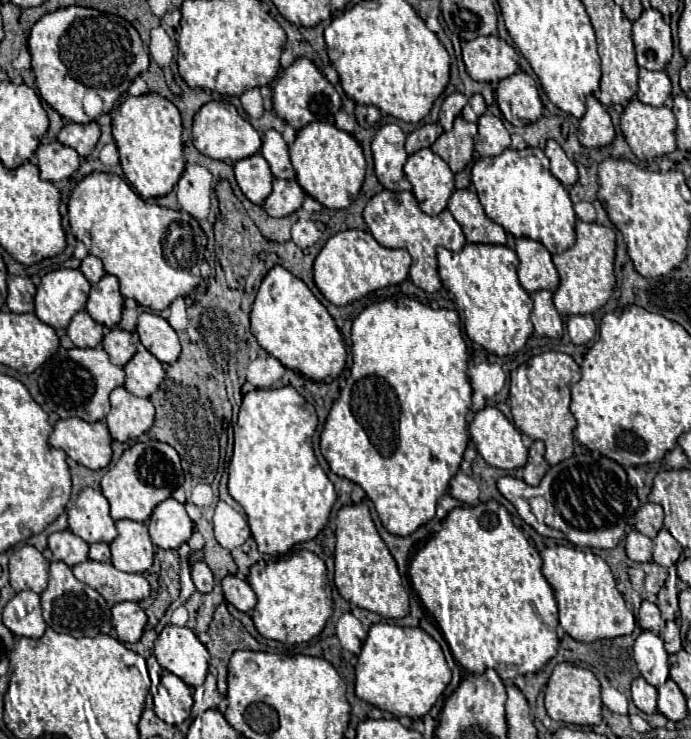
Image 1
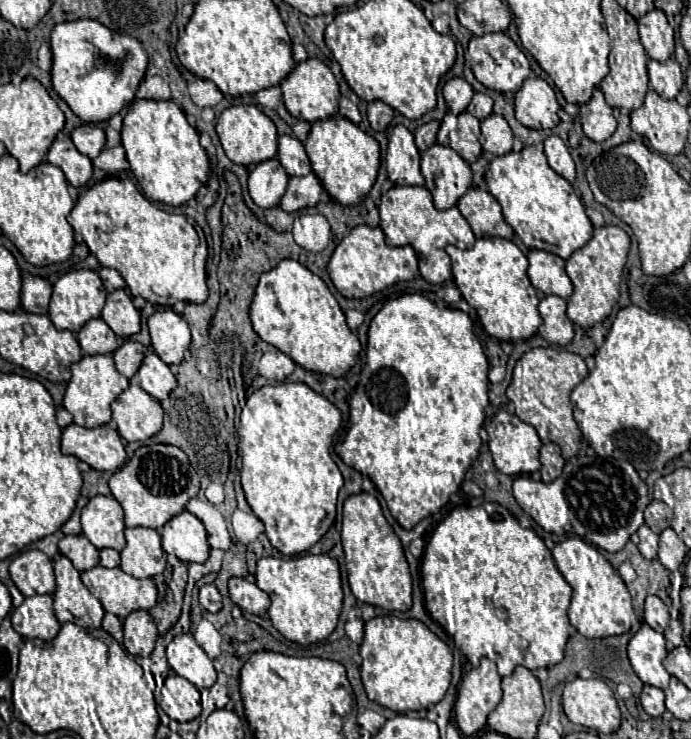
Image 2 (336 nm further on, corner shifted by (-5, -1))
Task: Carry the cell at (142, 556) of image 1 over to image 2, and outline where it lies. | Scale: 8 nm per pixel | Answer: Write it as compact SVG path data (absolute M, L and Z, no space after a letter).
M148 527L126 529L126 547L120 555L120 567L138 579L154 577L166 567L166 553L160 547L160 535Z

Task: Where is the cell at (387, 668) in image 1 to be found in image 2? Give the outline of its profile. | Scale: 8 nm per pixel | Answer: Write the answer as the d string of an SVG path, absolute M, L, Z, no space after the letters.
M394 615L370 619L364 627L360 655L360 677L368 697L396 713L428 709L450 687L452 651L418 619L398 619Z

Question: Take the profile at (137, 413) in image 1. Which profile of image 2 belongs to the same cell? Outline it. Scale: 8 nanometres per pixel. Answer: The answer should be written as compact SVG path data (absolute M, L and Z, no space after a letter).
M132 383L112 403L112 419L126 441L146 441L162 429L162 407L140 385Z

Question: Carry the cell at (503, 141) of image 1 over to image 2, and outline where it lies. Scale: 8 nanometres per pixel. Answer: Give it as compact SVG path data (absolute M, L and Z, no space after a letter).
M490 115L482 121L480 143L484 151L492 155L506 155L512 151L512 141L514 141L512 129L502 115Z

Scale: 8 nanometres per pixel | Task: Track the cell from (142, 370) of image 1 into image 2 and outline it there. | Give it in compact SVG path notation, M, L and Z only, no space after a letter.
M154 351L146 353L136 373L136 379L138 379L138 385L158 401L166 399L170 391L176 387L176 377L172 375L170 367Z

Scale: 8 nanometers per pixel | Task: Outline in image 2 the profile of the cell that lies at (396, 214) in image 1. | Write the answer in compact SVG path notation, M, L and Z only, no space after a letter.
M392 187L382 195L380 203L380 227L386 235L386 243L392 247L410 245L418 255L420 275L434 285L442 285L452 279L450 257L446 255L446 245L454 243L458 249L468 249L474 245L474 233L468 221L462 217L458 207L438 211L432 205L432 195L426 187Z

